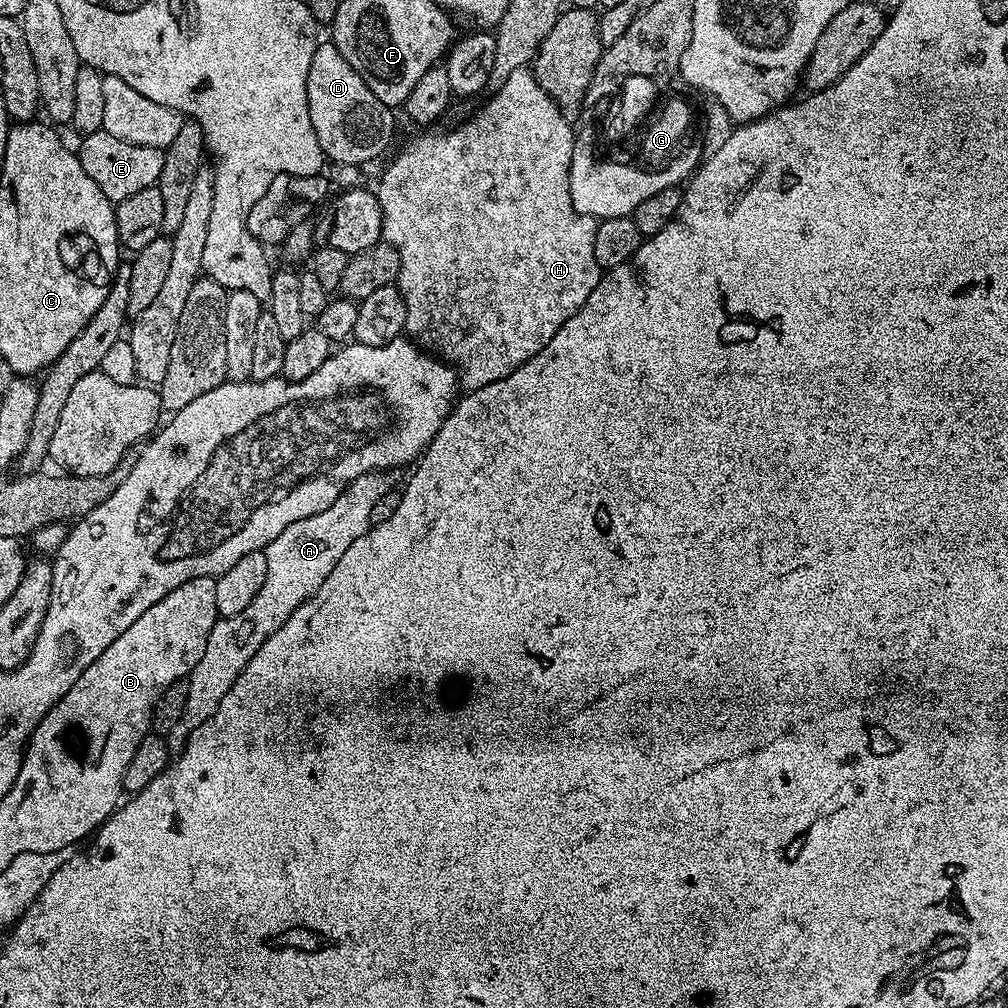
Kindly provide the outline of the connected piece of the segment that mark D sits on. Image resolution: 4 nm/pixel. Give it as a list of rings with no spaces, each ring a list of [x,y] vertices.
[[[331,42],[317,43],[310,74],[306,74],[306,102],[310,110],[310,126],[318,134],[325,157],[336,164],[364,164],[380,156],[388,148],[396,132],[396,116],[389,105],[383,104],[362,82],[362,74],[342,58]]]

